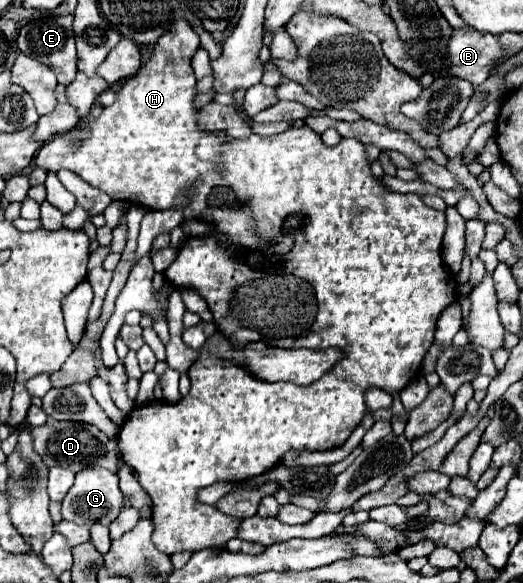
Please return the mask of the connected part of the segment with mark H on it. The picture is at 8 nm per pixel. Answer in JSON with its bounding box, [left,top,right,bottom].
[36,18,458,554]

